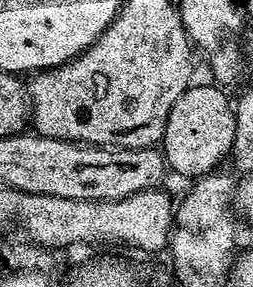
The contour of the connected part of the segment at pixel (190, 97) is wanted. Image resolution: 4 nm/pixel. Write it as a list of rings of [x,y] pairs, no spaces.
[[[213,84],[197,85],[190,85],[183,96],[175,100],[175,108],[171,108],[171,116],[167,116],[163,139],[163,157],[168,169],[188,180],[216,171],[222,165],[220,162],[230,157],[236,132],[235,106],[231,100],[229,103],[226,91]]]

